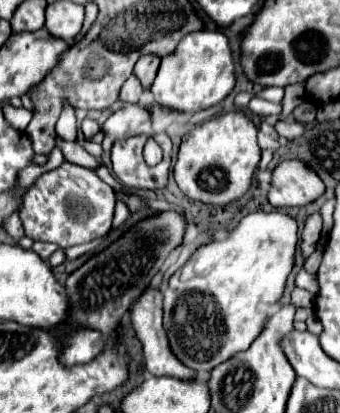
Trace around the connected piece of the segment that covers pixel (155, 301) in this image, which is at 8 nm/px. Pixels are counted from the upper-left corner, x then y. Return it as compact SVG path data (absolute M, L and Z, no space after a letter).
M149 286L129 308L129 316L131 316L131 324L133 324L133 330L139 338L139 342L143 344L143 354L145 354L145 364L147 364L147 370L153 374L153 376L173 376L173 378L181 378L181 380L189 380L189 378L195 378L195 372L189 370L187 366L181 366L181 362L177 362L177 358L173 358L173 352L169 350L169 342L167 342L167 336L165 336L165 330L161 326L161 306L163 306L163 294L159 288L155 286Z

